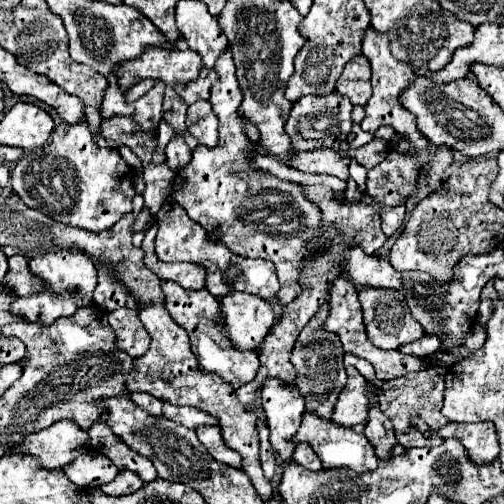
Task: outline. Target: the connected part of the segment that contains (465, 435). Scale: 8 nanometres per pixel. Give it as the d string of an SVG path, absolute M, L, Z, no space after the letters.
M449 422L439 430L431 430L429 426L419 428L423 436L439 434L441 438L459 438L461 444L467 448L469 456L477 460L479 464L487 464L498 459L500 446L496 429L491 422L477 422L477 424L457 424Z

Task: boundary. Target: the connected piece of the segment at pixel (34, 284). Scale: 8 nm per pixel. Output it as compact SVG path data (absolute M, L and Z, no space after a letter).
M11 256L9 258L9 270L7 270L5 284L15 288L15 292L19 296L29 296L29 294L37 292L37 288L41 288L41 280L37 280L29 272L25 256Z

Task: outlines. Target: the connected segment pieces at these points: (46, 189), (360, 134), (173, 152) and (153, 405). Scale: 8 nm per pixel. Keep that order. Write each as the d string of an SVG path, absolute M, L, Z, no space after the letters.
M61 122L53 134L51 142L47 148L31 152L27 158L21 158L11 172L11 186L19 194L19 198L29 206L39 212L45 212L45 216L53 218L55 222L91 230L91 232L101 232L109 230L119 218L123 218L127 212L131 212L133 196L135 196L135 186L133 186L133 170L125 164L121 154L111 148L99 148L91 132L87 128L87 122L77 122L77 124L67 124Z
M359 124L353 125L352 132L354 132L355 137L349 144L350 148L359 148L374 139L374 135L369 132L361 130Z
M173 136L171 142L167 144L167 166L177 172L189 162L189 156L191 156L191 150L183 142L183 138L181 136Z
M133 392L131 400L133 400L139 408L143 408L145 412L149 412L149 414L153 414L153 416L163 416L163 410L161 410L161 408L163 408L163 400L155 398L155 396L147 394L147 392Z

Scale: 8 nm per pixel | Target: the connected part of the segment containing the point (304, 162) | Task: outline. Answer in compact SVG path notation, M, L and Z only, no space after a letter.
M321 148L313 152L295 152L289 160L289 166L301 170L301 172L313 172L313 174L331 174L341 180L349 180L349 158L339 156L333 150Z

